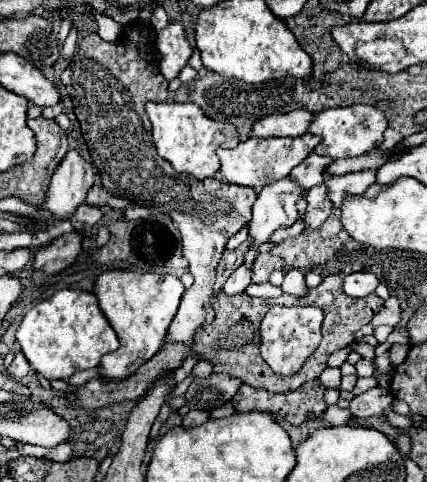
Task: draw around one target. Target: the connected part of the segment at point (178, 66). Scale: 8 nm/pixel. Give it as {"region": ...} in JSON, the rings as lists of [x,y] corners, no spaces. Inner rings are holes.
{"region":[[[178,21],[168,23],[168,27],[158,33],[156,47],[158,47],[160,57],[162,57],[162,75],[168,81],[176,79],[192,55],[184,27]]]}

